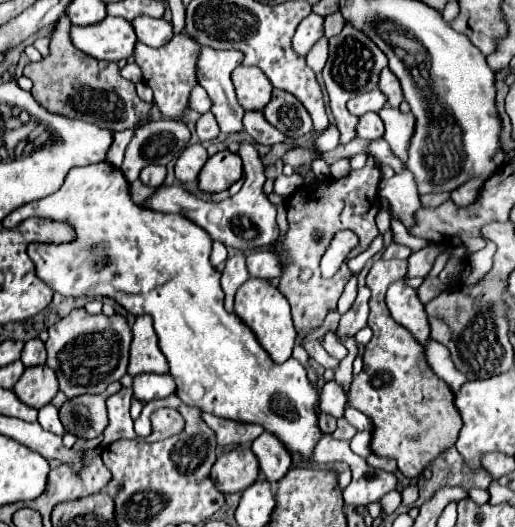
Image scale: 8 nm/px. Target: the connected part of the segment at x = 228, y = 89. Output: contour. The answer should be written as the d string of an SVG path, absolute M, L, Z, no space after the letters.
M205 46L201 48L201 56L199 56L197 80L207 90L209 98L213 100L211 112L217 118L221 132L225 132L225 134L233 134L233 132L241 132L243 130L241 118L243 118L245 110L239 106L235 90L233 90L233 82L231 82L231 72L241 64L241 60L243 60L241 52L235 52L235 50L225 50L223 52L223 50L213 50L213 48L205 48Z

